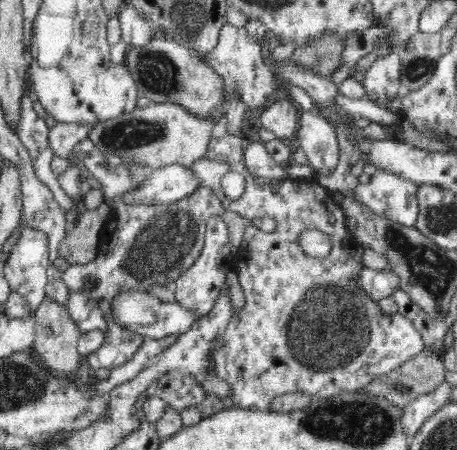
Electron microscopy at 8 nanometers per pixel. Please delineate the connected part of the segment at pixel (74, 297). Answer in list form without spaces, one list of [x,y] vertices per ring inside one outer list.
[[[68,288],[68,300],[64,307],[68,318],[76,324],[81,334],[95,330],[105,335],[109,333],[109,326],[101,306],[86,293]]]

